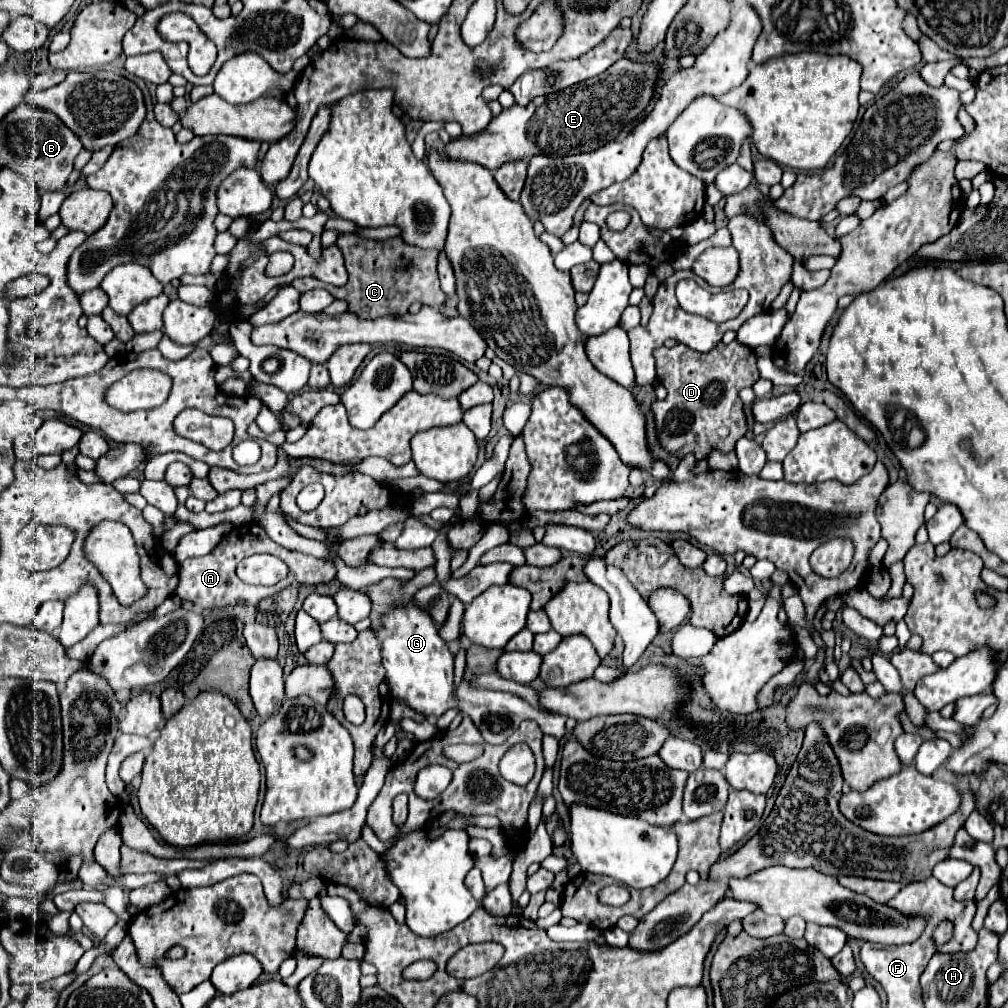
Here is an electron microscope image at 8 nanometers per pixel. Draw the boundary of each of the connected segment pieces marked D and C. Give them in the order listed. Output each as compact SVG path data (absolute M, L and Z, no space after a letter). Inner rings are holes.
M736 340L730 344L718 344L712 352L696 352L684 344L674 348L658 348L654 352L658 382L668 390L666 400L652 402L652 414L656 424L656 436L660 446L682 458L694 454L706 458L710 452L730 452L738 438L748 432L742 400L738 392L744 386L752 386L758 380L756 354L750 348L742 348Z
M338 234L336 246L344 254L348 284L346 296L336 296L348 302L348 310L364 320L374 320L386 314L406 314L412 302L422 304L442 304L444 296L438 282L436 262L438 252L420 250L414 246L406 246L400 236L388 240L366 240L356 234ZM408 262L414 262L412 270L404 270Z

